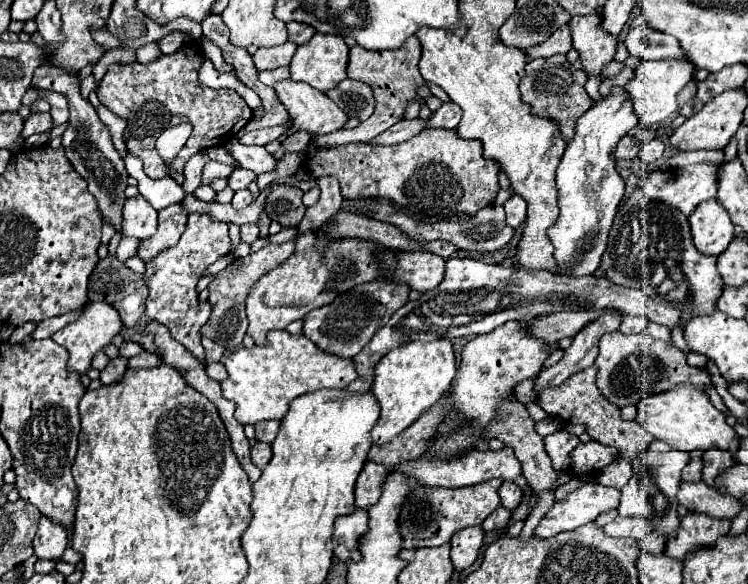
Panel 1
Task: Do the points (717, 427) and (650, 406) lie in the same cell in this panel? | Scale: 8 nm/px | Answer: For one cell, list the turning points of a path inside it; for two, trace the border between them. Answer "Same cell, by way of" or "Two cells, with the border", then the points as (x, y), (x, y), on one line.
Same cell, by way of (683, 414)

